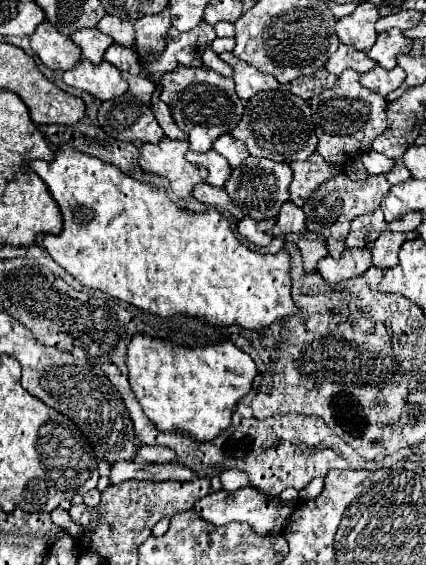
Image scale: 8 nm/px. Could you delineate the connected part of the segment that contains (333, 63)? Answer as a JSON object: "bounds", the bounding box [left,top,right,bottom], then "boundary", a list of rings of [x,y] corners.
{"bounds":[326,45,376,75],"boundary":[[[340,45],[338,51],[326,61],[328,73],[334,73],[334,75],[340,75],[344,69],[354,69],[358,73],[366,73],[374,67],[376,67],[376,63],[372,59],[368,59],[368,55],[364,51],[358,51],[350,45]]]}

